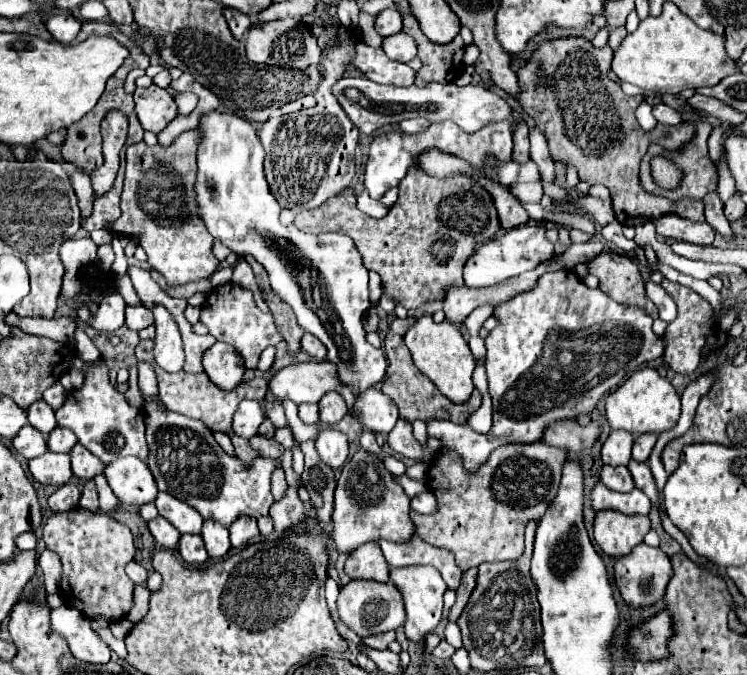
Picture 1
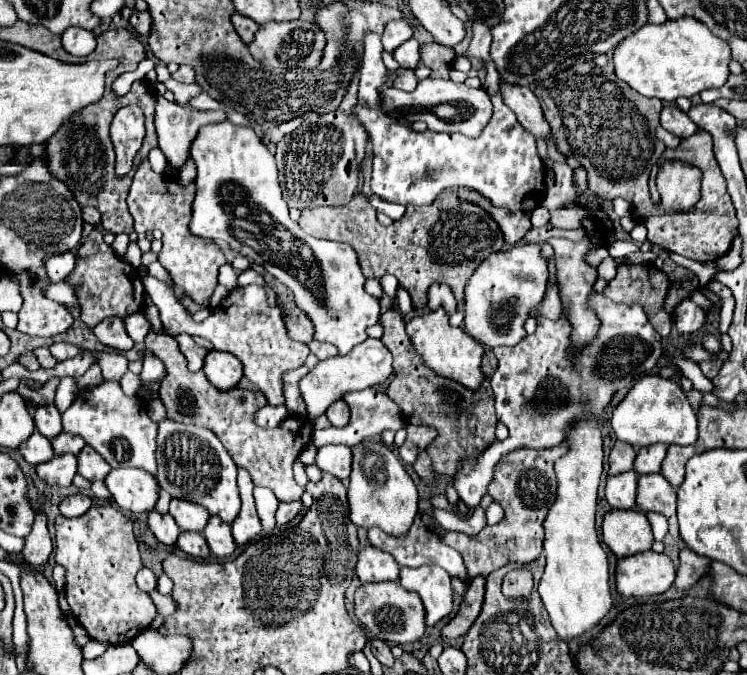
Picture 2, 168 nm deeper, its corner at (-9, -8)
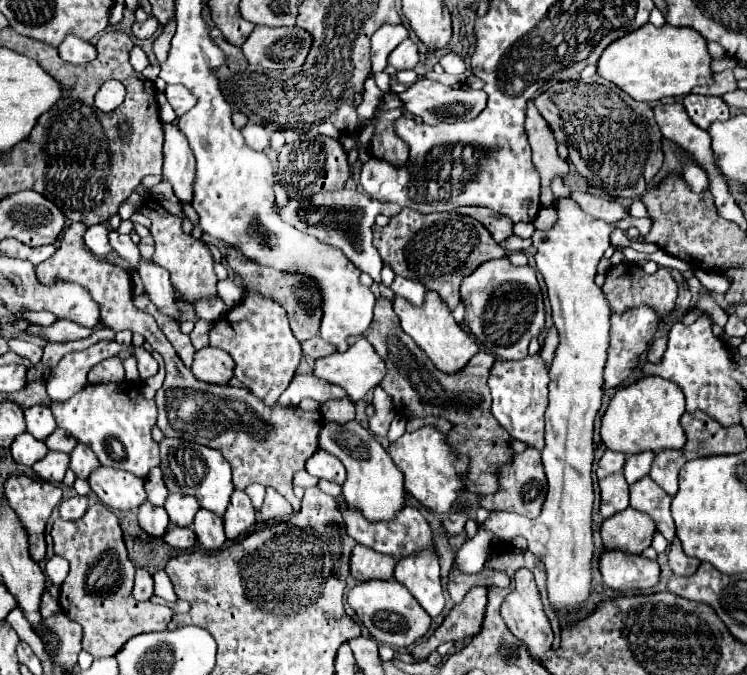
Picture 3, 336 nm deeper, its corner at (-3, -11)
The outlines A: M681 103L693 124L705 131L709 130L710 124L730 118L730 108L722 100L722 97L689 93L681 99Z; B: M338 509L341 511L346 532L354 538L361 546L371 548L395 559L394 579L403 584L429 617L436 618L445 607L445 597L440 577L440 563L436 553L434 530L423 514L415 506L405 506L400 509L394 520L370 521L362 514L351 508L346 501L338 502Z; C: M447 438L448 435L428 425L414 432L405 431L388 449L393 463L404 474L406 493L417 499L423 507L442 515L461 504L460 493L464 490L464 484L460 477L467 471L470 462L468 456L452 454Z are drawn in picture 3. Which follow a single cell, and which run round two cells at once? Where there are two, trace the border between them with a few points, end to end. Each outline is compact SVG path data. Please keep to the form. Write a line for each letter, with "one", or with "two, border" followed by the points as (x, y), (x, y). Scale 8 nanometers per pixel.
A: one
B: two, border (436, 554), (431, 550), (421, 550), (396, 561)
C: one

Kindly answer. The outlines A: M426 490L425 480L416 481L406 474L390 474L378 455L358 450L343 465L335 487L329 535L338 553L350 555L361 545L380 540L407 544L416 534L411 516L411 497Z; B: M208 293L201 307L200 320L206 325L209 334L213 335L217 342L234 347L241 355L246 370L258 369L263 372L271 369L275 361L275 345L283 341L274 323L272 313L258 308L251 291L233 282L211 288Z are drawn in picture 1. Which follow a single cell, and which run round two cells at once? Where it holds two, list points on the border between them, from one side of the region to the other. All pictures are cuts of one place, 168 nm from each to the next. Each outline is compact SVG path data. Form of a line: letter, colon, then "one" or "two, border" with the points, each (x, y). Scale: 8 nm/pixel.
A: two, border (392, 474), (392, 479), (410, 498)
B: two, border (274, 346), (269, 345), (259, 355), (256, 363), (257, 368)

